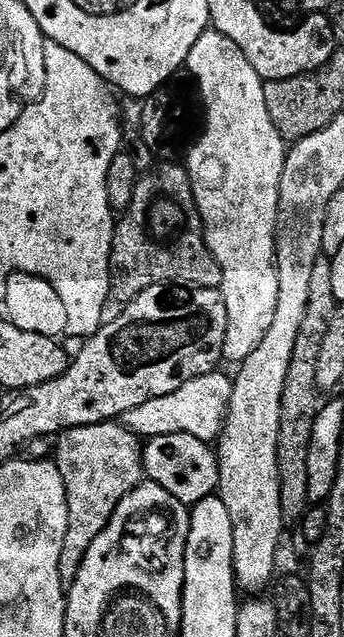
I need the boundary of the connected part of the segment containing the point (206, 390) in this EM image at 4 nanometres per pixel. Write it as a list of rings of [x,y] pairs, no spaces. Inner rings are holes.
[[[216,370],[196,377],[167,396],[153,397],[146,404],[122,415],[121,423],[143,440],[161,435],[187,434],[210,443],[220,437],[226,413],[229,411],[233,381]]]

